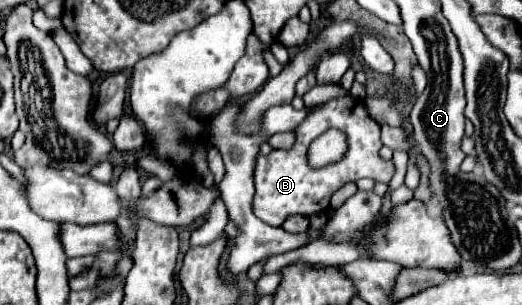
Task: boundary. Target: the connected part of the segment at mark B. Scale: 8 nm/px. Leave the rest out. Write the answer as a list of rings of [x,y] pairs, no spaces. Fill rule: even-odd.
[[[346,94],[340,98],[332,98],[328,102],[322,102],[314,106],[308,116],[302,120],[302,124],[296,126],[294,130],[296,142],[294,146],[286,150],[272,150],[268,156],[258,154],[256,156],[256,166],[254,166],[254,186],[256,194],[252,200],[252,212],[258,216],[262,222],[280,226],[286,216],[290,214],[302,214],[302,216],[312,216],[318,212],[326,212],[330,206],[330,196],[346,182],[354,182],[360,178],[372,178],[376,182],[388,184],[394,176],[394,162],[380,158],[380,124],[368,114],[366,106],[362,100],[356,100],[354,96]],[[328,128],[342,130],[348,138],[348,148],[342,160],[322,166],[322,168],[312,168],[308,164],[308,146],[316,140],[316,136],[324,134]]]

